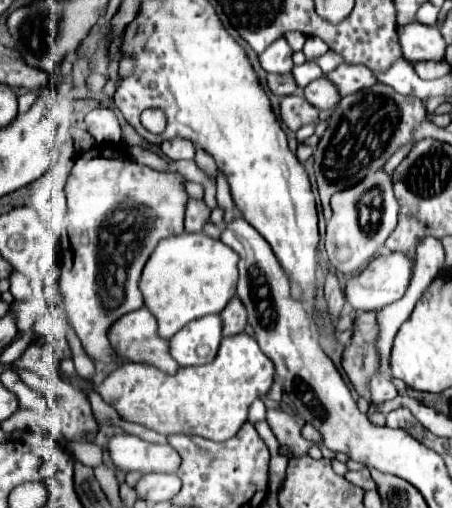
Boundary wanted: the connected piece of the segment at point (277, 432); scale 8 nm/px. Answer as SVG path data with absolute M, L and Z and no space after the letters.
M269 409L267 411L267 423L269 423L273 435L277 437L277 441L281 445L289 445L297 457L307 455L307 449L313 443L305 441L301 437L301 427L305 425L303 419L299 419L295 415L289 415L289 413L281 411L281 409Z

